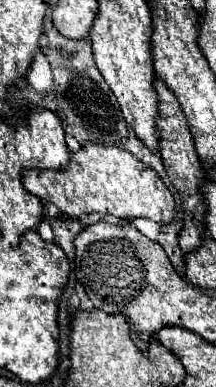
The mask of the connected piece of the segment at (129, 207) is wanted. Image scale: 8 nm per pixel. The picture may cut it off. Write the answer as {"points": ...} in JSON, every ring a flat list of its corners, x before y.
{"points":[[85,142,77,152,71,152,69,164,63,170,23,170,25,190,41,202,51,202,65,216,79,218,81,214,97,212,101,216,151,218,167,224,175,216,175,202,155,170,145,166,137,156,119,146]]}

